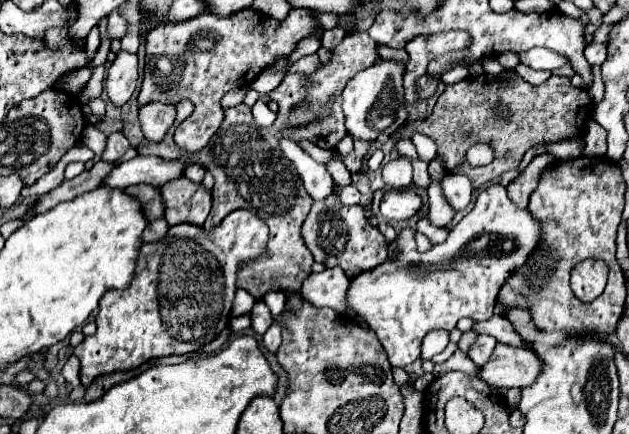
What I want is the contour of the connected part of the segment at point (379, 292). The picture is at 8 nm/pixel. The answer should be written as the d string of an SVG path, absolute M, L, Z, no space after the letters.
M493 184L479 192L473 210L449 232L449 238L429 252L417 252L415 236L411 228L401 228L395 238L395 256L383 264L361 272L349 284L345 306L363 316L371 330L375 330L381 346L387 352L391 366L405 368L421 356L421 342L431 330L453 330L459 318L473 318L475 322L489 320L495 312L495 296L511 270L519 268L533 252L539 240L539 224L527 210L517 208L501 184Z

